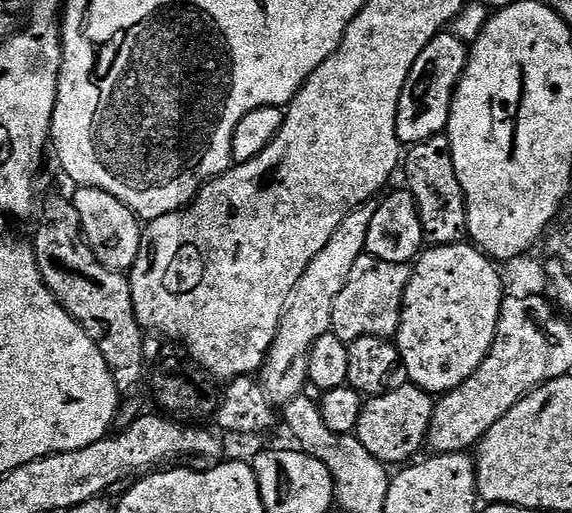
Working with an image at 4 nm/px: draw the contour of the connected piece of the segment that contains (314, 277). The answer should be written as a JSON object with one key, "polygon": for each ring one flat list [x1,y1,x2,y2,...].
{"polygon":[[368,202,362,203,350,215,343,217,343,225,339,225,339,229,331,233,331,241,323,245,323,253,315,257,313,264,303,273,299,285,295,285,293,296,285,308,277,342,259,372,261,385,278,404,289,403,310,386,311,349,315,349,315,341,319,341,319,337,330,334,335,301,339,293,343,293,351,271,355,269,355,263,361,255,366,254,368,230,371,229,372,218,376,212,376,206]]}

